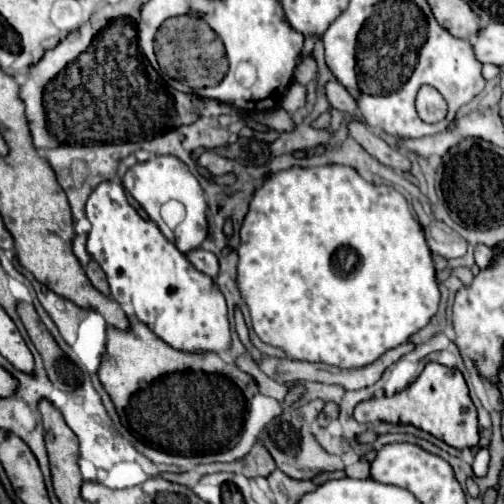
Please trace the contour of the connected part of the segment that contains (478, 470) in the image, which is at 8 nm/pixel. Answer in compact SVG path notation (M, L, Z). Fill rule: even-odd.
M479 448L475 454L475 460L473 460L475 476L485 476L487 466L489 466L489 452L487 452L487 448Z

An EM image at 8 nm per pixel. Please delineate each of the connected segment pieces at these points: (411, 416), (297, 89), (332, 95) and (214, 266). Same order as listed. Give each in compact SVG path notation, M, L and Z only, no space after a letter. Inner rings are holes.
M429 362L419 378L405 390L393 396L369 398L355 408L355 420L383 420L391 424L413 424L459 450L473 448L479 442L477 430L477 410L469 398L469 390L463 374L457 368L447 368L437 362ZM467 408L467 412L463 412Z
M291 84L289 90L285 92L283 100L281 100L281 106L287 110L287 112L295 112L297 108L301 108L305 102L305 88L301 84Z
M329 80L325 84L325 96L327 96L327 100L329 100L329 104L333 108L337 108L337 110L341 110L345 114L353 114L355 108L357 108L351 94L337 80Z
M195 248L195 250L187 252L185 258L187 258L199 272L203 272L203 274L207 274L207 276L211 276L211 278L215 278L217 272L219 272L219 262L217 262L217 258L215 258L213 252L207 252L207 250L203 250L203 248Z

